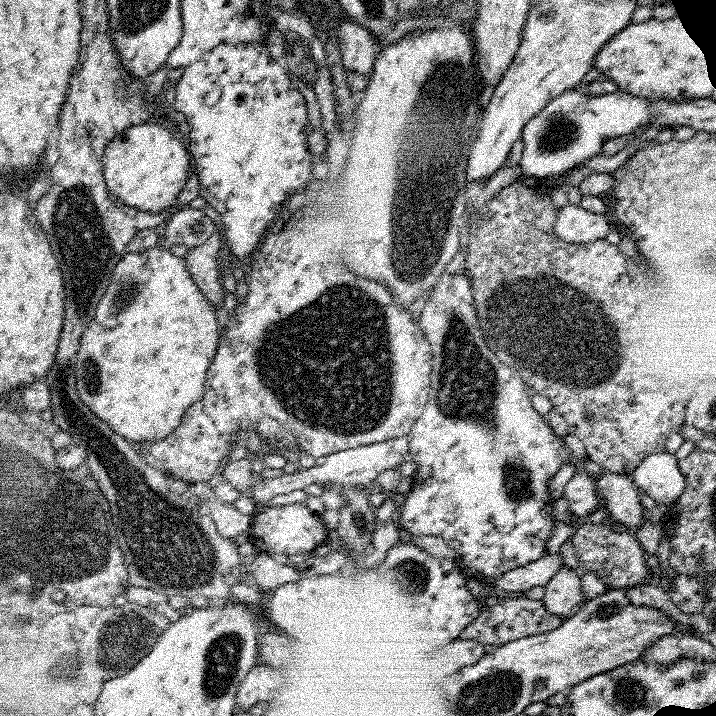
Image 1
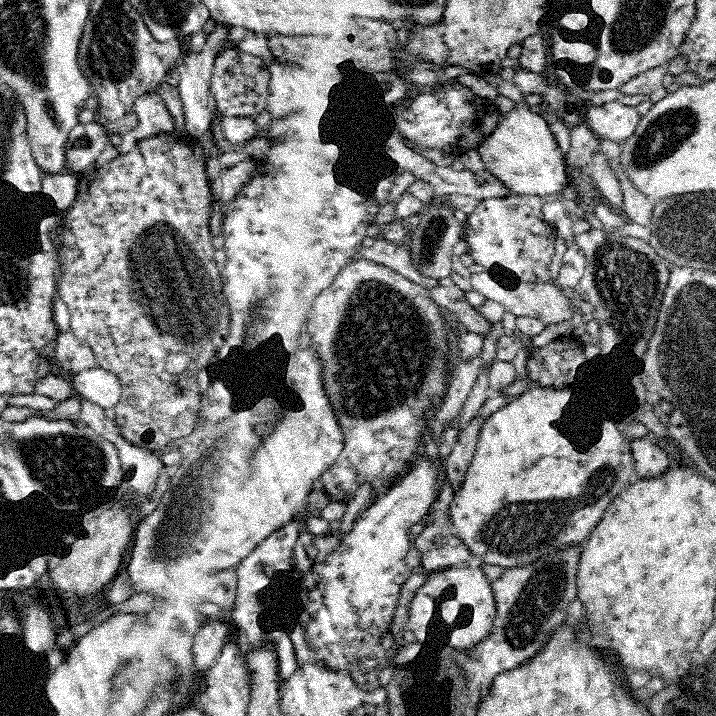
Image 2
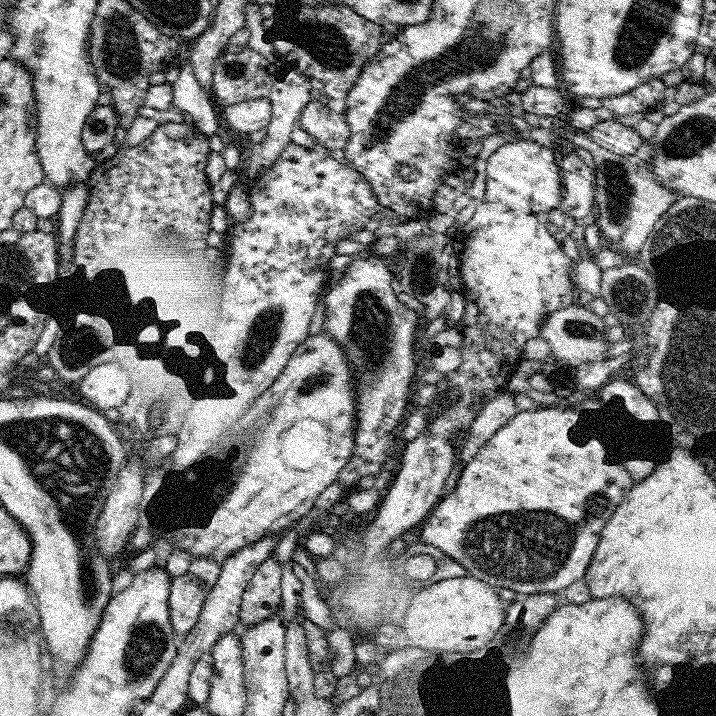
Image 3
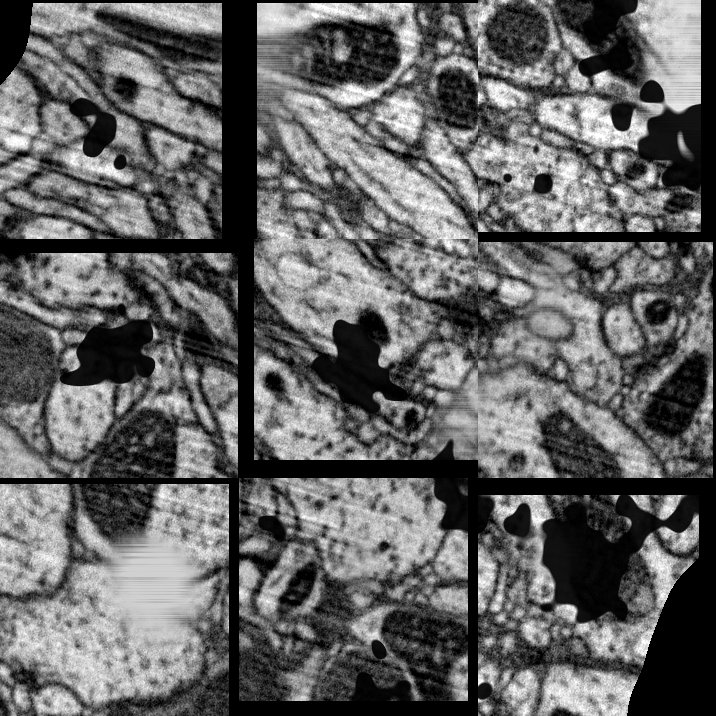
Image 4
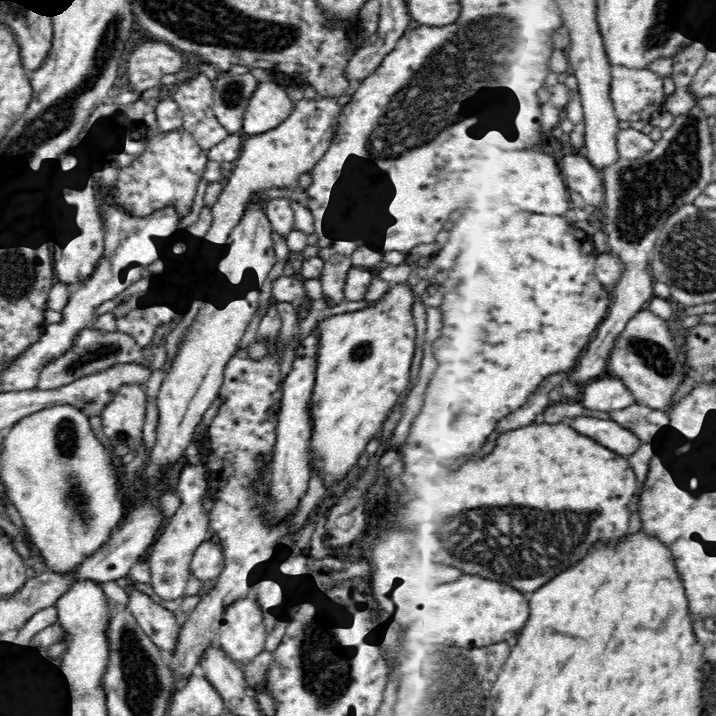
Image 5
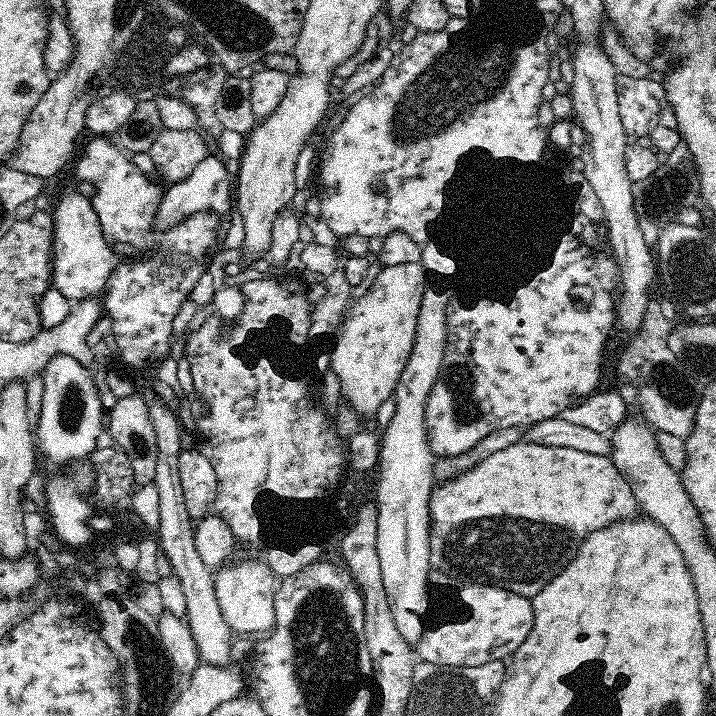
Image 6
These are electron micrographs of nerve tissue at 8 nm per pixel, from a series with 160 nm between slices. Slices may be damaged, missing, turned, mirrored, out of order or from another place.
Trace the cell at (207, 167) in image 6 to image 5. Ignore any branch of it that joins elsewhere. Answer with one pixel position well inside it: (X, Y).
(132, 243)

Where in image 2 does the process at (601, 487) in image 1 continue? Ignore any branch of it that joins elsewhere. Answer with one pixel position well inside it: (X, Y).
(195, 69)

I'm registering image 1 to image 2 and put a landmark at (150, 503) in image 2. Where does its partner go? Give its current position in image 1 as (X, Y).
(468, 140)

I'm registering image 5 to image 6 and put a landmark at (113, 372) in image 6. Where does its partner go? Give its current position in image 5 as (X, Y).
(112, 380)

